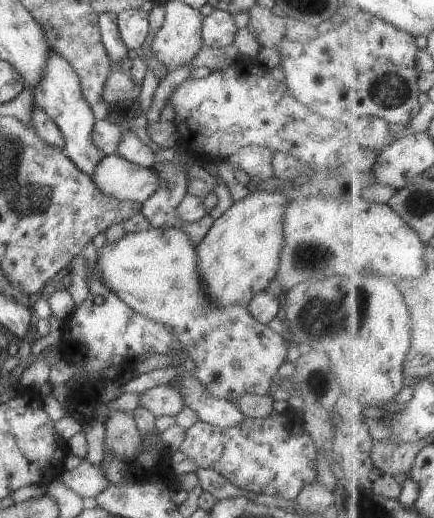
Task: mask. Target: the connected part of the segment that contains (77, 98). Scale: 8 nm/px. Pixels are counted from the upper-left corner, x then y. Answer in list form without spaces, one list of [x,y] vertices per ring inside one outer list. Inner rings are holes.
[[[50,49],[50,57],[45,67],[44,79],[32,93],[34,103],[59,127],[65,143],[64,153],[72,163],[87,176],[93,176],[100,162],[106,157],[93,142],[93,127],[97,119],[87,104],[80,87],[77,73],[70,67],[65,59]]]

